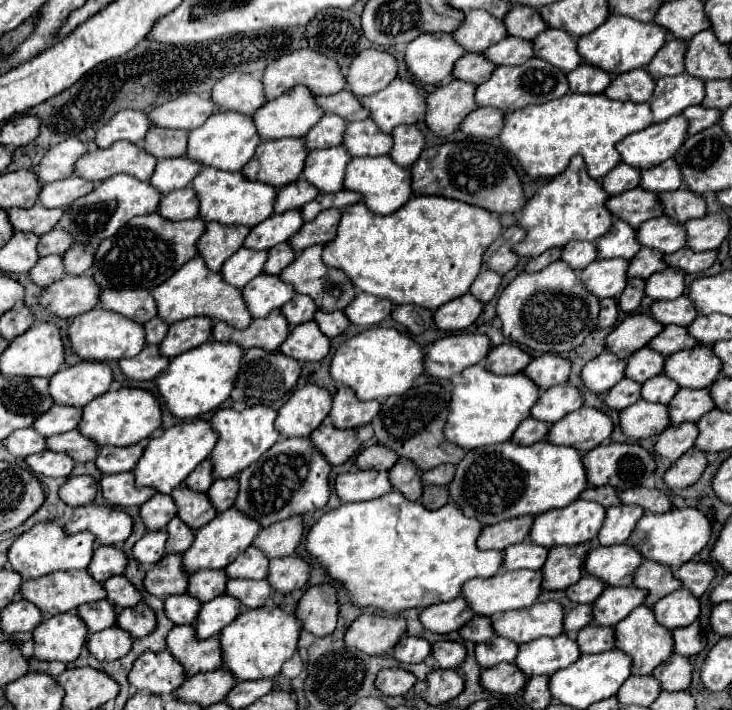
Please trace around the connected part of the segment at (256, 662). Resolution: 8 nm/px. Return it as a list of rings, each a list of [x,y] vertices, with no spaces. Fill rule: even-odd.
[[[280,607],[246,609],[236,617],[236,623],[230,623],[224,631],[220,631],[222,667],[230,671],[236,681],[274,679],[280,673],[282,663],[296,653],[300,631],[302,627],[294,613],[286,613]]]

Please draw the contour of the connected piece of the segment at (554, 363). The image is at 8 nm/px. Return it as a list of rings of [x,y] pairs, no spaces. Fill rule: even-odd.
[[[544,353],[544,355],[532,359],[522,373],[528,375],[528,379],[532,379],[538,385],[538,389],[546,391],[552,385],[566,383],[566,379],[570,375],[570,361]]]

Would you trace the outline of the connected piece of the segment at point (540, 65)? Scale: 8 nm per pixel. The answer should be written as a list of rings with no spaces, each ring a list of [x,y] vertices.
[[[528,59],[522,67],[496,67],[488,81],[476,87],[476,105],[478,107],[494,107],[502,113],[512,113],[528,105],[540,105],[552,99],[558,99],[568,93],[568,81],[564,71],[556,71],[550,63],[542,59]]]

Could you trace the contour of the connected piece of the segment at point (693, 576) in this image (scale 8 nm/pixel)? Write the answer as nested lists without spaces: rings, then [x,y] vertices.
[[[684,563],[674,577],[682,581],[682,585],[692,591],[694,597],[700,597],[714,579],[714,565],[712,563]]]

